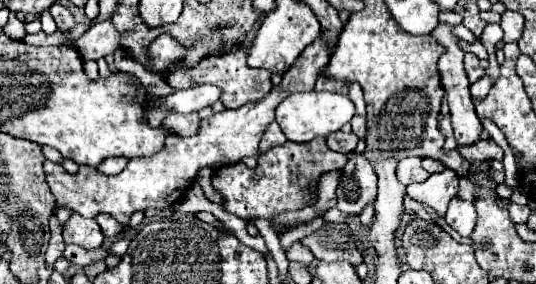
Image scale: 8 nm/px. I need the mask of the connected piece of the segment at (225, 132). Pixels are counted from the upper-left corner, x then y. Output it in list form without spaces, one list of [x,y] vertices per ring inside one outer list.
[[[316,38],[304,54],[292,64],[288,74],[282,76],[282,82],[272,88],[268,96],[256,102],[248,102],[238,110],[224,110],[220,114],[214,114],[210,118],[204,118],[200,122],[200,130],[196,136],[174,136],[170,134],[166,138],[164,150],[144,156],[144,158],[132,158],[128,166],[116,174],[116,176],[104,176],[92,166],[80,166],[78,174],[68,174],[60,164],[54,164],[50,160],[44,162],[44,172],[46,172],[46,182],[56,198],[56,206],[66,206],[84,218],[94,218],[98,214],[110,214],[116,218],[120,224],[128,224],[130,216],[136,210],[146,210],[146,208],[170,208],[174,202],[178,202],[184,194],[186,188],[192,184],[194,176],[198,174],[200,168],[210,166],[216,168],[218,164],[224,162],[238,162],[244,156],[258,156],[258,142],[266,130],[266,126],[274,120],[274,110],[276,106],[288,98],[292,92],[308,92],[314,90],[314,82],[322,68],[328,64],[330,54],[334,52],[328,50],[328,42],[324,38]]]

